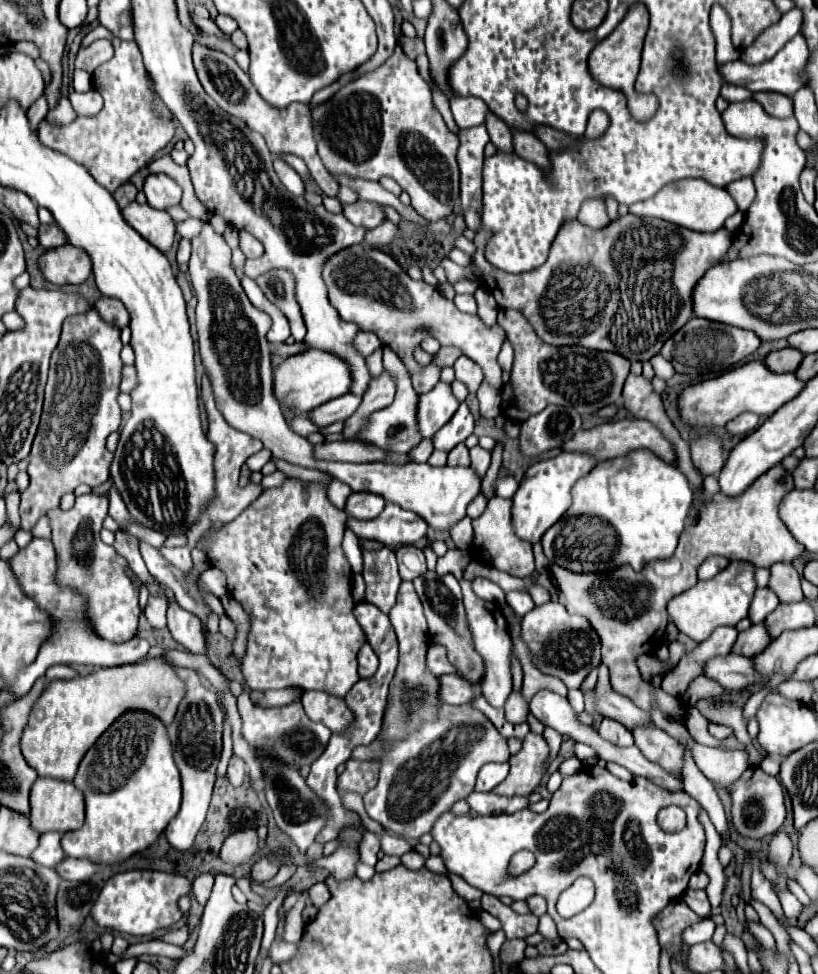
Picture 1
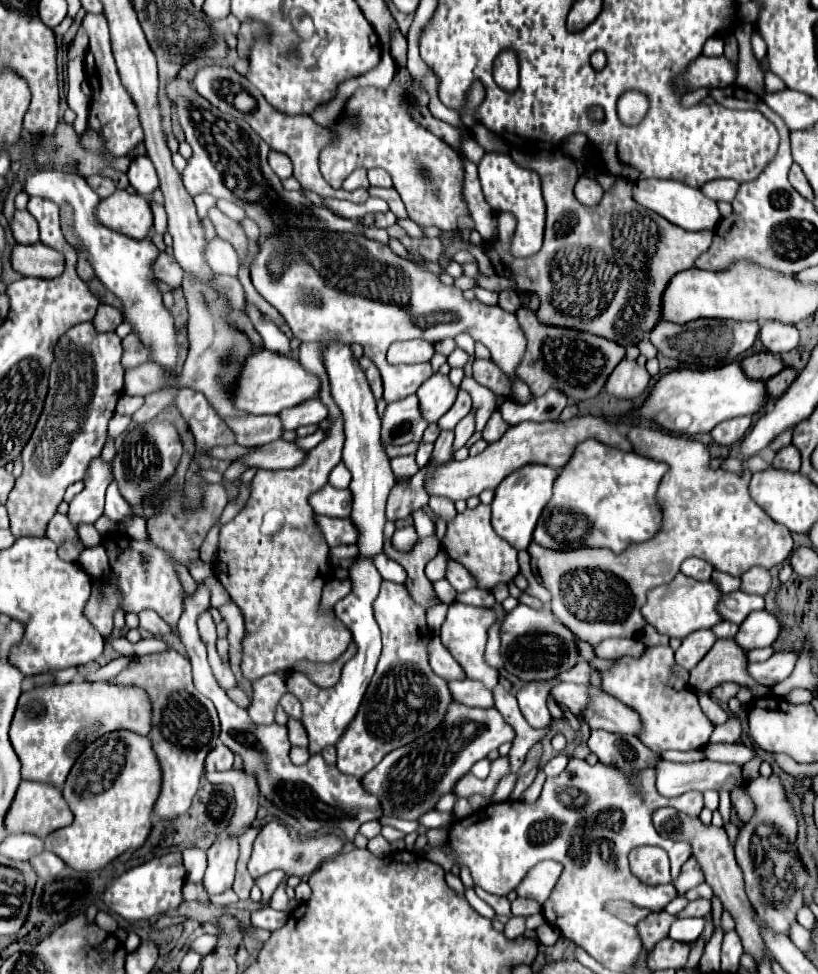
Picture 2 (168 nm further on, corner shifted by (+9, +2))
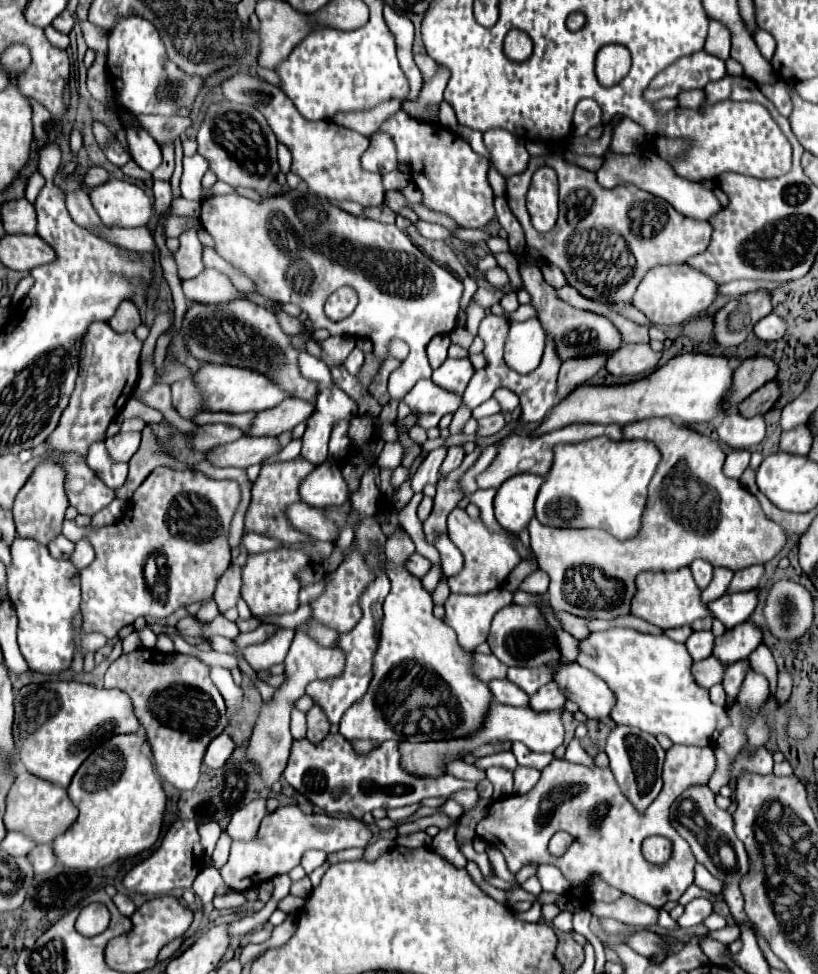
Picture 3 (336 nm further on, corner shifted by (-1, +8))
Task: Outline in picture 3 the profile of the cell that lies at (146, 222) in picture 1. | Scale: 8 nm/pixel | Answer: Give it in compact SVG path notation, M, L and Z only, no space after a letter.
M113 179L89 191L91 205L107 227L139 227L151 217L151 201L143 189L129 181Z

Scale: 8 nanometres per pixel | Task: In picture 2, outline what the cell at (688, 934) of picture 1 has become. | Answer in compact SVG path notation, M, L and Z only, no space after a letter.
M685 917L685 919L677 919L671 925L669 937L673 941L685 941L685 943L693 943L697 941L697 937L703 933L705 927L705 919L697 919L697 917Z

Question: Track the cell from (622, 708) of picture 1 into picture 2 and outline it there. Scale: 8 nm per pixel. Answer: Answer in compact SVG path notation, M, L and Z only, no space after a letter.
M561 683L557 685L551 695L557 703L563 703L565 707L569 707L575 715L583 715L583 711L589 707L591 703L591 693L589 693L591 685L589 683L583 683L583 685L577 685L577 683Z

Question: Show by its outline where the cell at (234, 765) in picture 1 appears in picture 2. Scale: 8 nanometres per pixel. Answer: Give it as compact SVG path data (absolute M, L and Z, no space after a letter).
M219 743L209 755L207 755L207 763L205 769L207 771L229 771L233 767L233 751L229 747L225 747L223 743Z

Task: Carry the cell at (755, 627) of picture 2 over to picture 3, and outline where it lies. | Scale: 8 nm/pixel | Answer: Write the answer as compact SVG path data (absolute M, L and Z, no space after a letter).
M747 621L733 629L727 629L721 637L715 639L713 657L719 657L719 661L729 665L747 659L759 643L761 643L761 631Z

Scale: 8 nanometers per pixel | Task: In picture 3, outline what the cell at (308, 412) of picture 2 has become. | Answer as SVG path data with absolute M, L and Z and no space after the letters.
M283 399L279 405L255 413L245 435L251 437L277 437L285 431L291 431L297 423L307 421L315 407L301 399Z

